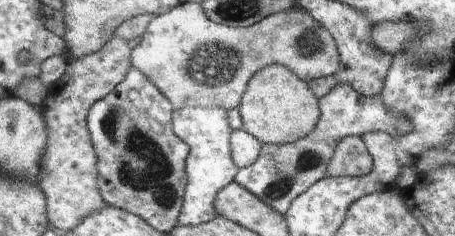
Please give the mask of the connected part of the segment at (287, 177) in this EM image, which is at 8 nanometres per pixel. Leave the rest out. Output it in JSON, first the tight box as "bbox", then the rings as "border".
{"bbox":[235,82,413,215],"border":[[[338,82],[328,94],[318,99],[321,110],[314,130],[283,145],[264,143],[258,158],[247,167],[239,168],[235,181],[257,196],[264,204],[285,215],[291,202],[306,192],[314,183],[327,176],[327,164],[332,158],[336,145],[348,135],[360,135],[372,131],[401,135],[411,130],[413,122],[395,117],[386,107],[381,95],[364,96],[349,84]]]}

